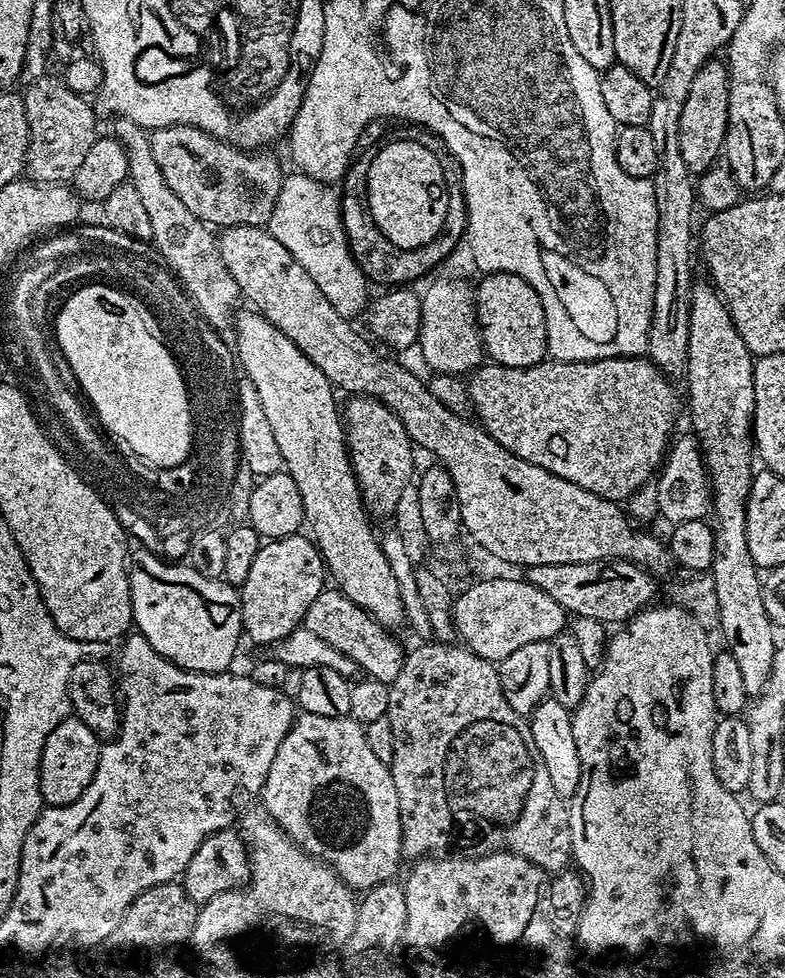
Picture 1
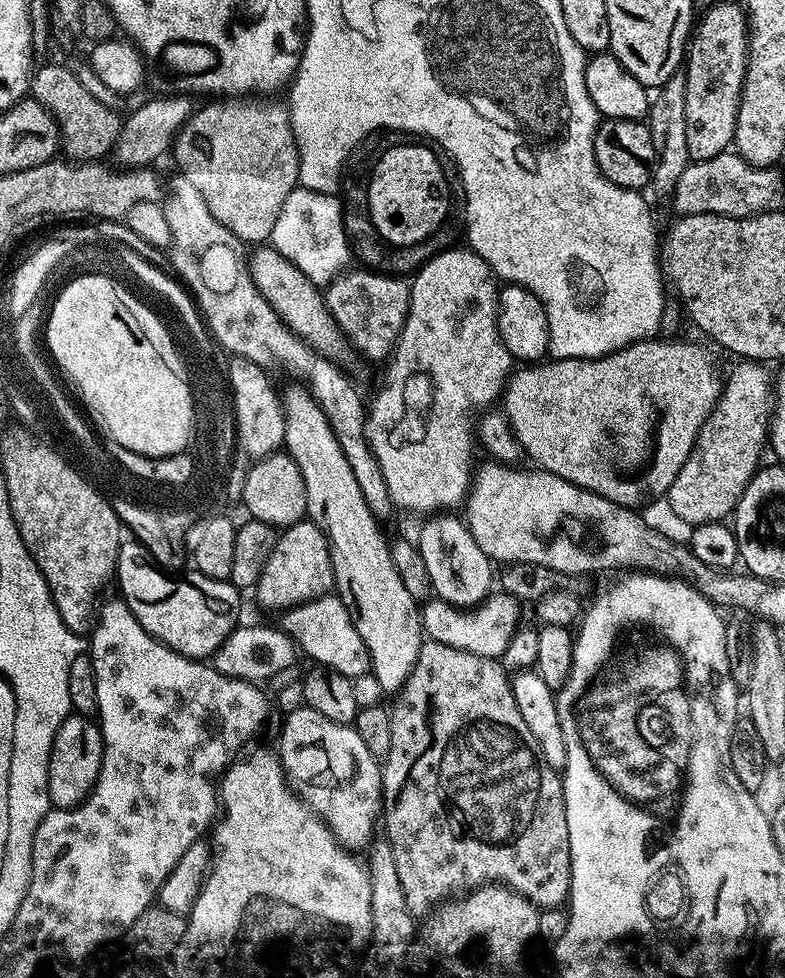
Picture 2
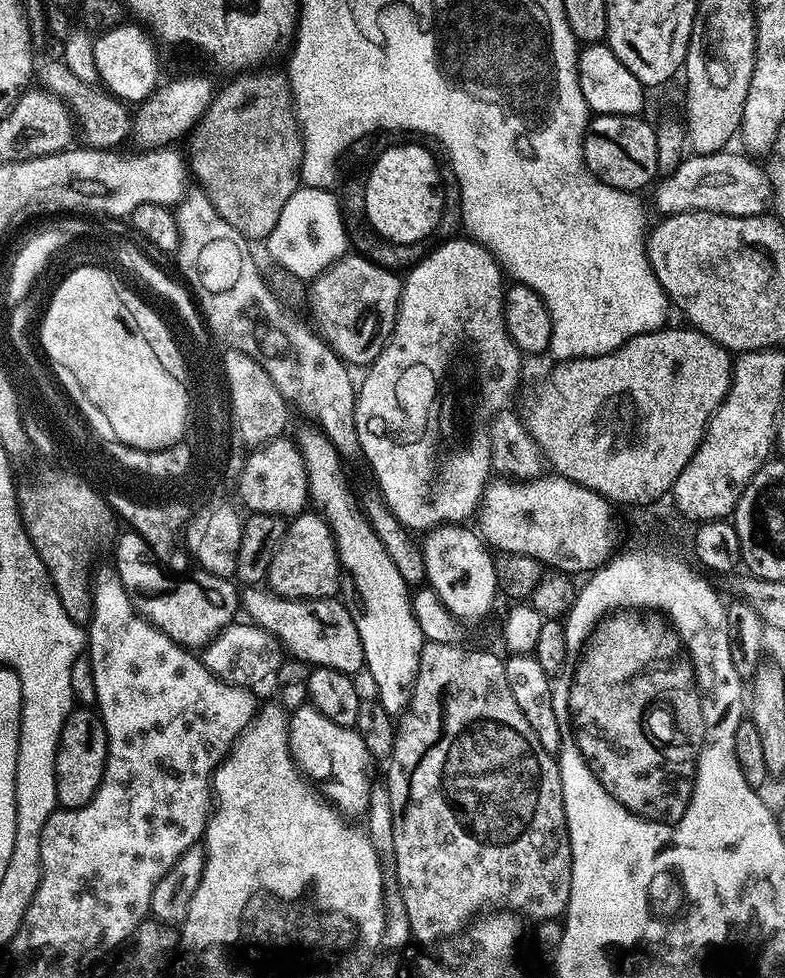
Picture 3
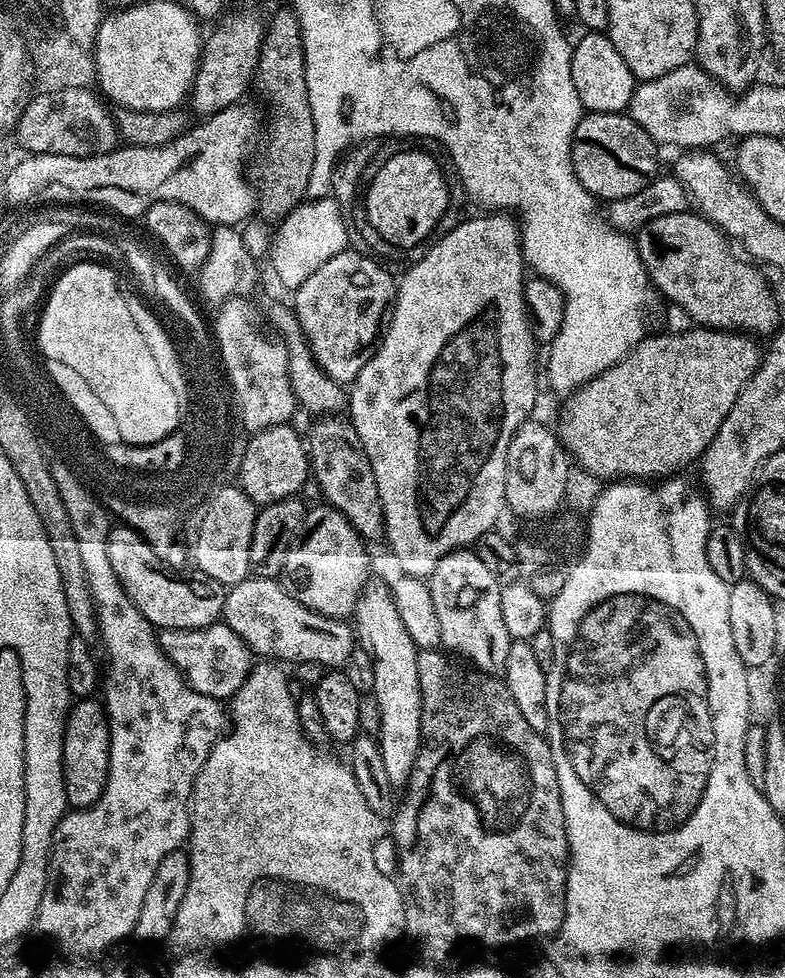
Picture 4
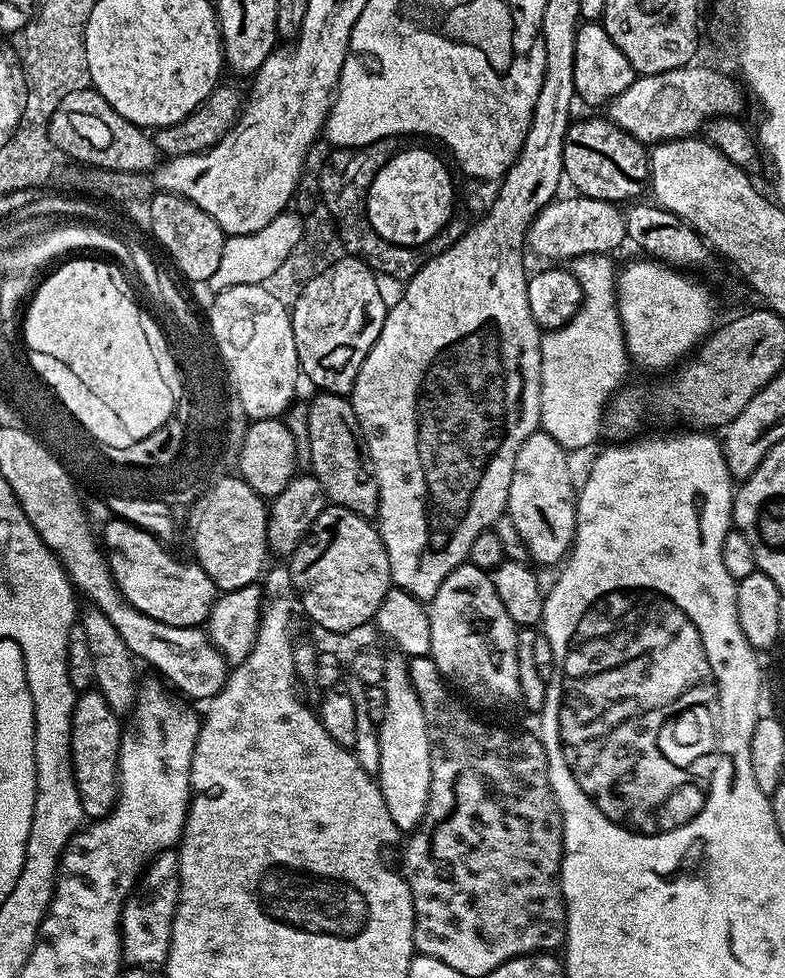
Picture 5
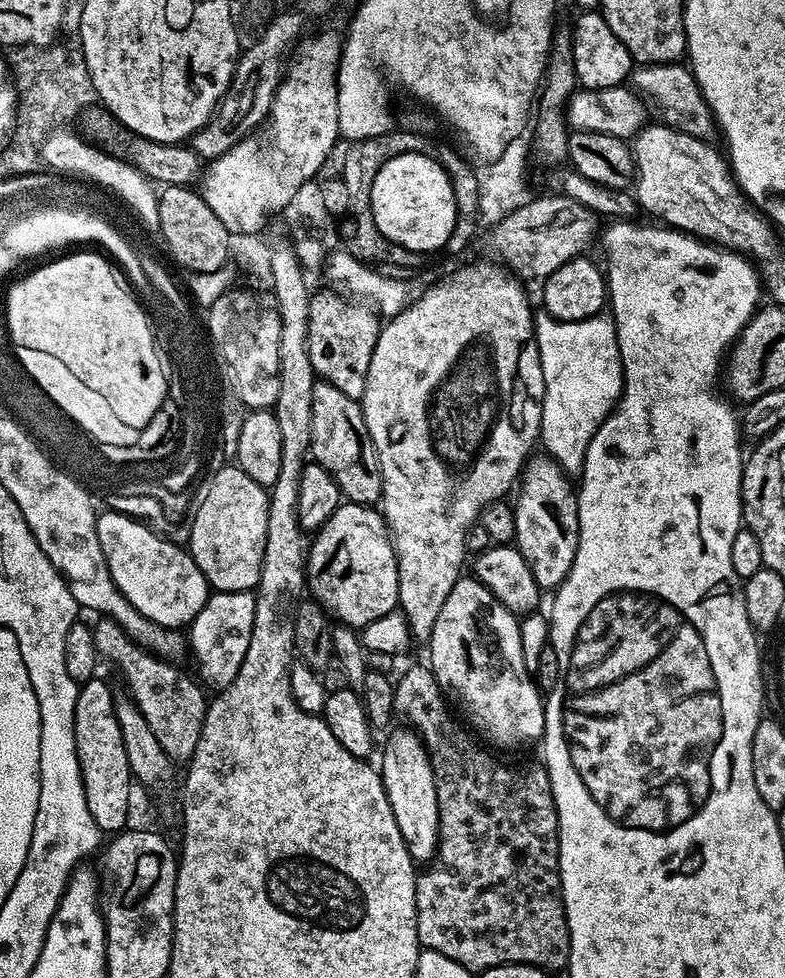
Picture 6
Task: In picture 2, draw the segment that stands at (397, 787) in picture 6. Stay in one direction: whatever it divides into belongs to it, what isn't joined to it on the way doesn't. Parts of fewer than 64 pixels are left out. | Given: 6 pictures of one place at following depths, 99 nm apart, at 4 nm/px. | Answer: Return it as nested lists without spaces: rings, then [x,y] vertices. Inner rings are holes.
[[[307,387],[288,388],[282,392],[284,410],[284,448],[294,458],[298,470],[302,470],[302,478],[306,482],[308,495],[308,515],[324,532],[328,540],[328,549],[332,555],[332,579],[335,595],[348,608],[358,634],[362,634],[362,642],[366,642],[366,650],[372,659],[372,675],[378,678],[378,686],[386,694],[395,694],[408,681],[412,667],[426,636],[422,631],[422,612],[418,602],[410,598],[406,586],[394,570],[392,549],[389,541],[384,541],[380,533],[381,521],[374,518],[370,506],[366,506],[366,498],[362,498],[362,490],[354,478],[354,470],[350,470],[350,462],[346,462],[346,454],[342,454],[342,446],[334,438],[334,430],[330,430],[330,422],[326,422],[326,414],[321,410],[319,402],[313,398]]]

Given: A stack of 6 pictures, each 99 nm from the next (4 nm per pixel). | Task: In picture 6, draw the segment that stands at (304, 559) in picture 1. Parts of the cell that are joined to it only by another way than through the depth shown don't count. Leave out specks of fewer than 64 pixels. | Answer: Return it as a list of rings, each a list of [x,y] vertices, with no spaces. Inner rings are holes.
[[[342,502],[313,536],[316,537],[313,540],[311,537],[310,547],[306,552],[306,584],[326,613],[335,617],[341,625],[363,630],[370,622],[374,622],[374,618],[382,618],[382,614],[397,611],[400,591],[396,548],[392,545],[388,524],[375,507]]]

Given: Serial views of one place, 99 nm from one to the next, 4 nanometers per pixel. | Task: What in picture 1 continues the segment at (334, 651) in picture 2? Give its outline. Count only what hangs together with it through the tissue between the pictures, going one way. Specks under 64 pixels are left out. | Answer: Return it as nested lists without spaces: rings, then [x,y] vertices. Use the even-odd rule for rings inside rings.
[[[321,590],[318,598],[310,602],[302,621],[302,627],[310,630],[310,634],[318,634],[322,642],[330,642],[334,650],[342,650],[346,658],[354,658],[358,662],[361,673],[384,684],[392,684],[398,678],[398,670],[402,670],[406,648],[403,648],[389,629],[375,616],[371,616],[362,606],[346,598],[339,590]]]

